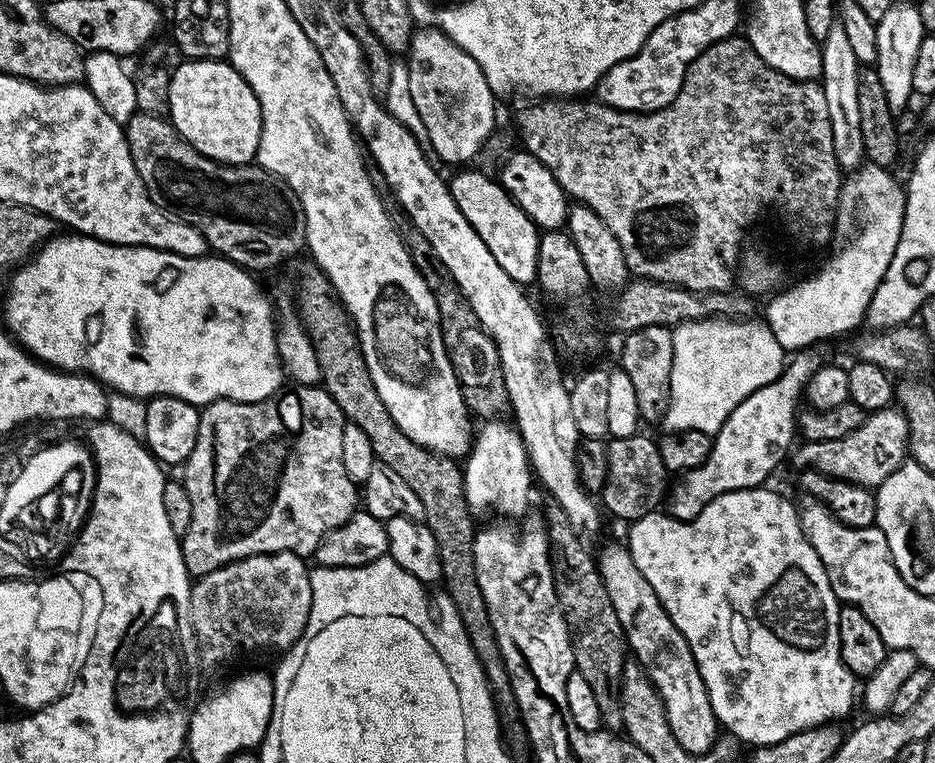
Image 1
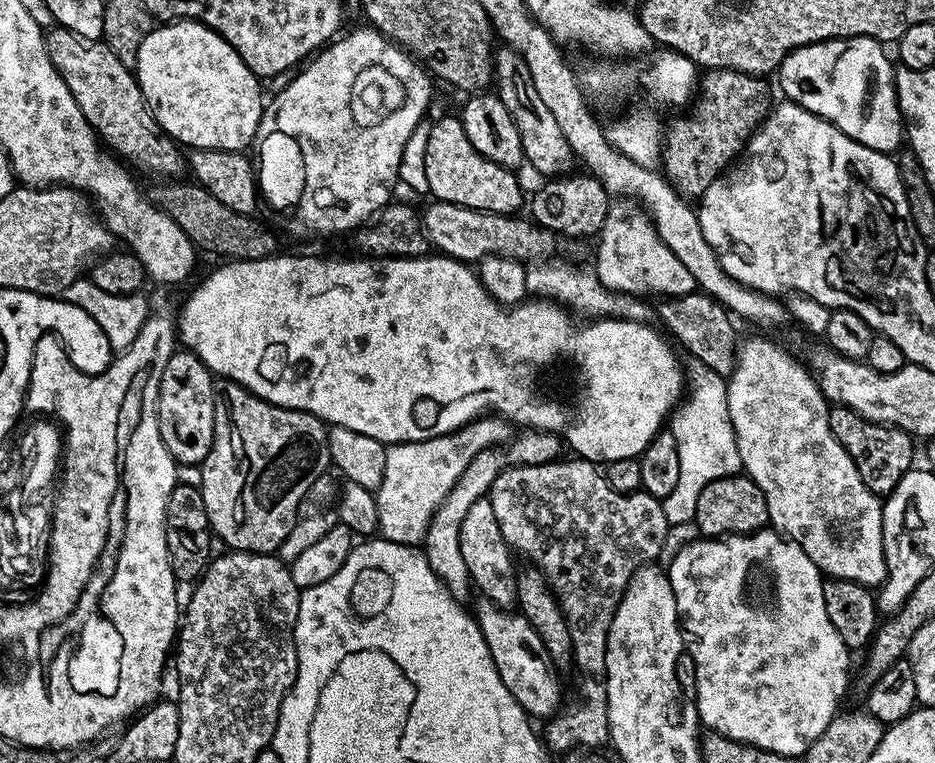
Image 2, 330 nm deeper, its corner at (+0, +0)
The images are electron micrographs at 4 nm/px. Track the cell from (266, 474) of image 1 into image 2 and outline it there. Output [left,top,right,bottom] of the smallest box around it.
[198,380,330,553]

